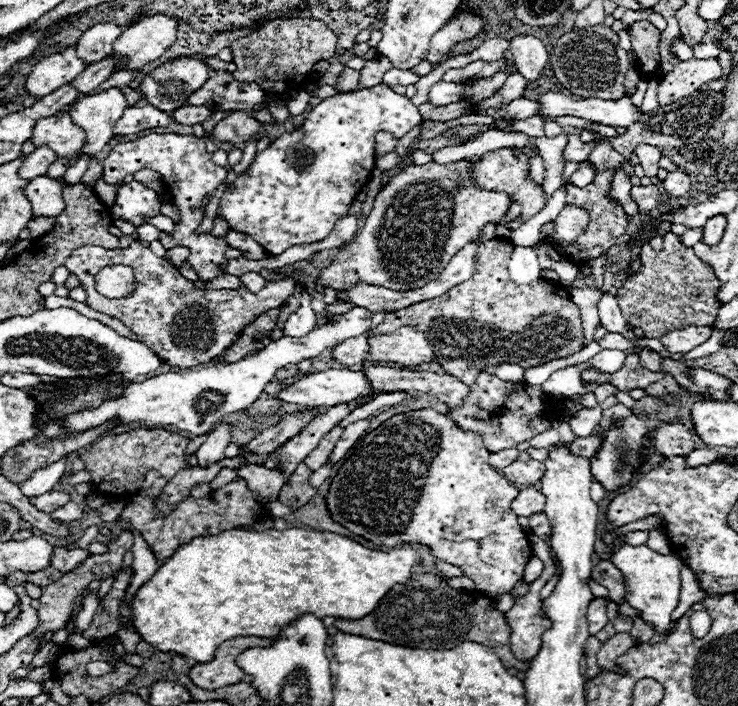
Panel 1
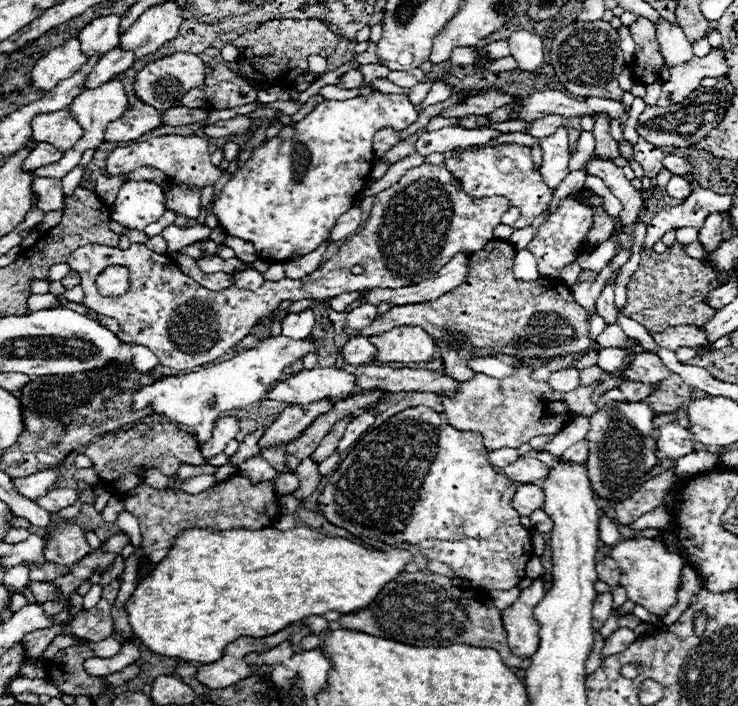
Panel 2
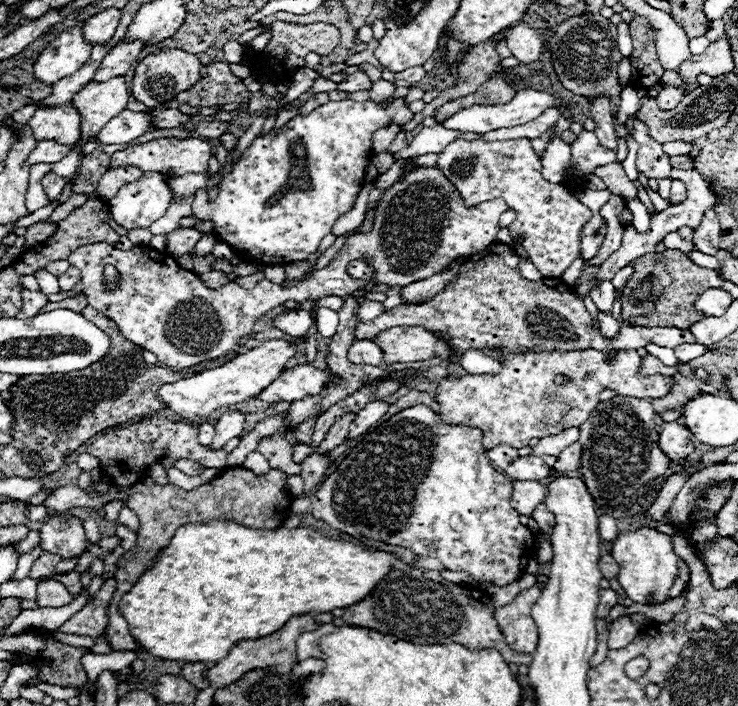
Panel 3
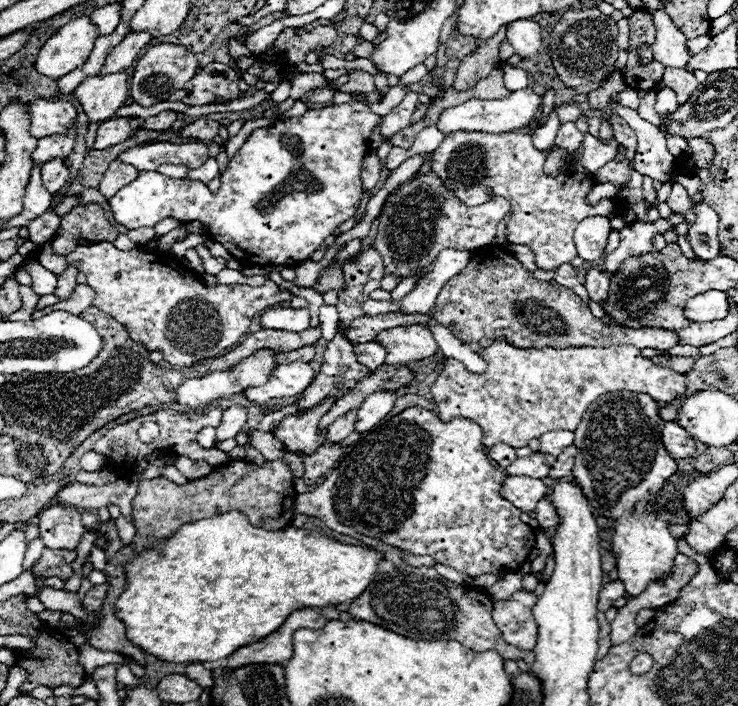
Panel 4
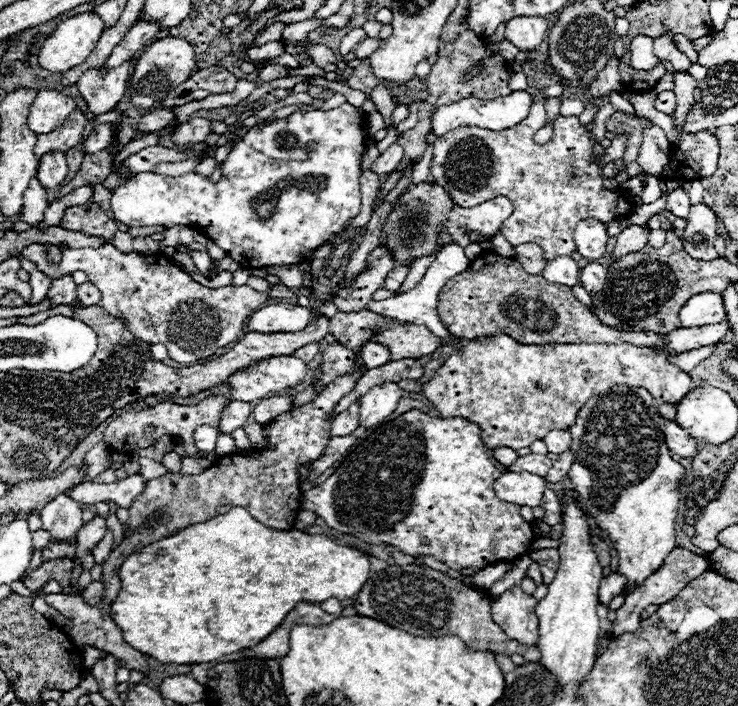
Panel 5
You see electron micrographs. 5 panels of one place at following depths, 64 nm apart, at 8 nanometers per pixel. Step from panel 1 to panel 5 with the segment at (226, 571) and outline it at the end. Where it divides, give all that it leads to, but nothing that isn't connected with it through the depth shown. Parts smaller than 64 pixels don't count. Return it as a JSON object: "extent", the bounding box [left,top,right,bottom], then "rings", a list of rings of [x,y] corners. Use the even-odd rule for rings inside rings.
{"extent":[112,508,370,664],"rings":[[[232,508],[230,512],[222,514],[222,516],[216,516],[212,520],[206,520],[206,522],[200,522],[200,524],[194,524],[194,526],[188,526],[184,528],[182,532],[170,536],[170,538],[162,538],[150,546],[144,546],[142,550],[134,552],[130,558],[126,558],[120,566],[120,580],[122,580],[122,588],[116,596],[116,600],[112,602],[112,620],[122,626],[122,636],[124,640],[138,648],[142,654],[148,654],[152,658],[156,658],[158,662],[164,662],[164,664],[202,664],[202,662],[218,662],[220,658],[228,656],[228,654],[234,654],[234,652],[240,652],[244,648],[252,648],[256,644],[260,644],[270,632],[274,632],[284,616],[298,604],[298,602],[324,602],[332,596],[340,598],[340,600],[346,600],[346,598],[354,598],[360,588],[364,586],[364,582],[368,580],[368,572],[370,572],[370,562],[368,562],[368,554],[362,552],[362,550],[356,550],[356,548],[346,548],[346,546],[338,546],[334,540],[330,540],[328,536],[318,536],[318,534],[306,534],[306,532],[300,532],[296,528],[292,530],[272,530],[268,526],[264,526],[262,522],[254,520],[250,516],[250,512],[246,508]]]}

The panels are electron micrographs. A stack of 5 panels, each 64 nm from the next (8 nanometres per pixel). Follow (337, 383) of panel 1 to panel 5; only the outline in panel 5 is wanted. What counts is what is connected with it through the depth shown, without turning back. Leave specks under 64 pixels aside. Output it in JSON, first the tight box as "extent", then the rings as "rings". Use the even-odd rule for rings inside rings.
{"extent":[228,356,306,402],"rings":[[[294,356],[262,358],[246,370],[238,370],[228,378],[234,400],[254,402],[268,394],[280,394],[294,388],[306,376],[306,364]]]}

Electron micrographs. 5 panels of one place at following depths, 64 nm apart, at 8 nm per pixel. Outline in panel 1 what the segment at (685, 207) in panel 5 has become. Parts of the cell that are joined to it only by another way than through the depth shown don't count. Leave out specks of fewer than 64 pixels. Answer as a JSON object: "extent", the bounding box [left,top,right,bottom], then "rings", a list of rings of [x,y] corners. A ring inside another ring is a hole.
{"extent":[662,172,690,196],"rings":[[[668,172],[668,178],[662,182],[670,196],[686,196],[690,190],[690,176],[686,172]]]}

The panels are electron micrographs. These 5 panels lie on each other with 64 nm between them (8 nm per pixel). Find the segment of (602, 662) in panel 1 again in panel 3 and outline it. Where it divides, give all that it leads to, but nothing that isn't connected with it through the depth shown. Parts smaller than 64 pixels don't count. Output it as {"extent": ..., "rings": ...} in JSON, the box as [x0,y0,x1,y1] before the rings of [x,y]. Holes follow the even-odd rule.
{"extent":[608,614,636,650],"rings":[[[624,614],[620,618],[616,618],[610,626],[610,636],[608,636],[608,648],[614,650],[614,648],[624,648],[626,644],[630,644],[636,636],[636,628],[630,620],[630,614]]]}

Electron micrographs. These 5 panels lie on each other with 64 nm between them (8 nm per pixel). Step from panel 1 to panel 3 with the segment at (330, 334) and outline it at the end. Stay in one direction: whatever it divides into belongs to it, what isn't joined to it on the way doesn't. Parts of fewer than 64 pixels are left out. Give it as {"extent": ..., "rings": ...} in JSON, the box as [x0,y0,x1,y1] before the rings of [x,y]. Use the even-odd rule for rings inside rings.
{"extent":[160,300,386,446],"rings":[[[366,300],[360,304],[358,308],[358,320],[374,320],[378,314],[382,314],[386,308],[382,302],[372,302],[372,300]],[[268,340],[264,344],[260,344],[254,350],[248,350],[242,356],[236,356],[236,360],[202,372],[202,374],[194,374],[192,378],[184,378],[178,380],[174,384],[164,384],[160,388],[160,398],[166,402],[168,408],[172,408],[174,412],[178,412],[184,420],[194,422],[200,426],[198,432],[198,442],[202,446],[210,446],[212,438],[215,435],[214,424],[208,424],[206,420],[214,414],[214,410],[218,410],[220,406],[232,406],[238,402],[244,402],[248,398],[254,398],[260,390],[264,390],[272,380],[276,380],[280,376],[280,372],[284,370],[284,364],[288,362],[288,358],[292,358],[296,354],[298,346],[292,346],[284,340]]]}

